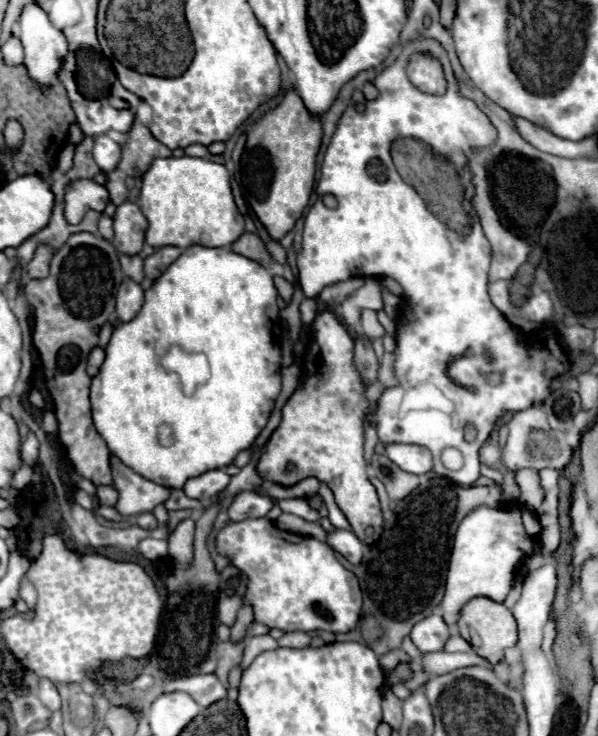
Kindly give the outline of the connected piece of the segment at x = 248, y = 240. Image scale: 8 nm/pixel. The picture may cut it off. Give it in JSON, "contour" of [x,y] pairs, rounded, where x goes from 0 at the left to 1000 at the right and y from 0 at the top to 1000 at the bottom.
{"contour":[[[408,317],[395,330],[388,330],[385,338],[408,346],[408,349],[415,349],[415,352],[421,352],[421,355],[431,355],[441,363],[452,363],[458,357],[455,346],[441,336],[438,325],[431,319],[425,319],[425,317]]]}

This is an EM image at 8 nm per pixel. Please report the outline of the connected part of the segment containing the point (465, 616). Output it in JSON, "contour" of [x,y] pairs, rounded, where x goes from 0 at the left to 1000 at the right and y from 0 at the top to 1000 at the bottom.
{"contour":[[[793,811],[789,817],[783,817],[783,822],[776,822],[766,838],[766,855],[769,855],[769,863],[789,876],[789,882],[809,895],[816,895],[819,901],[839,898],[843,882],[860,879],[866,871],[863,841],[853,833],[853,827],[843,825],[843,819],[823,817],[816,811]]]}

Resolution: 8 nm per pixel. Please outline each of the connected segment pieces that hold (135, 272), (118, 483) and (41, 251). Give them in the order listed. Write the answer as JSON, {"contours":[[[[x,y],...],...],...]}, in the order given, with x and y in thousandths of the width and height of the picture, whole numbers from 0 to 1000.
{"contours":[[[[201,346],[201,360],[204,360],[204,368],[211,376],[217,376],[221,382],[234,385],[241,379],[241,368],[237,368],[237,352],[234,346]]],[[[187,618],[184,624],[187,645],[191,645],[191,664],[201,670],[194,692],[204,700],[231,700],[241,694],[254,694],[261,686],[278,683],[284,675],[284,664],[261,659],[214,637],[197,621]]],[[[67,333],[57,352],[50,355],[47,360],[47,376],[50,379],[70,379],[70,376],[80,376],[80,357],[84,357],[84,349],[87,349],[87,338],[77,336],[77,333]]]]}

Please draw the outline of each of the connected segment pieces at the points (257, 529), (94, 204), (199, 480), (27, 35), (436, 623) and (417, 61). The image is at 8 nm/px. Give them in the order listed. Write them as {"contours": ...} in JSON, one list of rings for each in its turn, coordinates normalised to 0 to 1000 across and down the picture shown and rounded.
{"contours":[[[[411,705],[401,711],[381,711],[365,724],[365,749],[378,754],[391,770],[415,781],[411,819],[425,825],[425,841],[448,852],[465,852],[472,857],[555,857],[582,860],[599,849],[605,830],[605,803],[595,789],[595,781],[582,776],[559,754],[548,738],[528,735],[522,730],[495,730],[478,721],[468,721],[448,705]]],[[[134,243],[117,249],[107,276],[107,292],[114,303],[134,303],[144,284],[174,284],[184,273],[181,257],[174,251],[164,251],[154,243]]],[[[358,637],[358,640],[344,640],[324,651],[318,651],[308,659],[308,670],[318,678],[334,678],[334,681],[351,681],[358,678],[365,670],[371,670],[378,664],[381,656],[381,645],[371,637]]],[[[60,4],[54,7],[43,7],[40,15],[37,15],[37,23],[33,23],[33,56],[40,61],[40,72],[43,72],[43,80],[40,80],[40,91],[47,94],[47,102],[54,105],[54,110],[60,110],[60,115],[74,118],[74,115],[87,115],[87,110],[94,107],[97,96],[100,96],[100,88],[107,86],[107,77],[114,72],[114,56],[107,50],[107,45],[100,39],[94,39],[77,15],[70,10],[64,10]]],[[[719,836],[709,844],[699,844],[686,860],[692,876],[706,887],[722,887],[722,885],[739,885],[749,865],[753,865],[753,852],[736,836]]],[[[692,72],[682,83],[679,99],[689,115],[699,118],[702,124],[726,126],[726,129],[742,126],[742,99],[729,77],[716,72]]]]}

